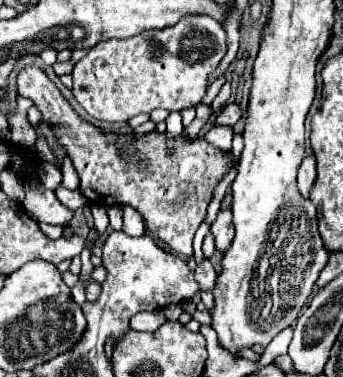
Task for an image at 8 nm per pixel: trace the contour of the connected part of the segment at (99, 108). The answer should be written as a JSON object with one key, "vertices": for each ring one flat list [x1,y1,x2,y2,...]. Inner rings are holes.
{"vertices":[[182,16,178,24,158,32,142,32,142,36,132,36,120,42,98,42,80,62,76,62,72,70,72,92,78,104,92,118,104,122,128,122,130,118,138,114,150,114,156,108,194,108,204,100,208,92,208,78,220,66,220,60,226,54,226,46,226,32,218,20,210,16]]}

